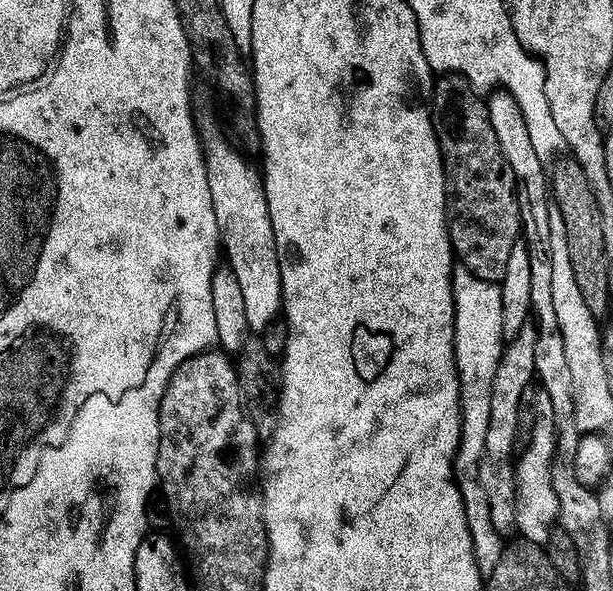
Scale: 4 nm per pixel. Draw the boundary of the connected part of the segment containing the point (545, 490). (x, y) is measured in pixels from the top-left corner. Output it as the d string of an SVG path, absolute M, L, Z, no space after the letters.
M552 417L541 418L533 426L533 439L525 450L525 459L516 463L516 529L520 537L533 542L544 543L548 536L548 526L558 521L561 513L562 495L557 495L557 426Z

